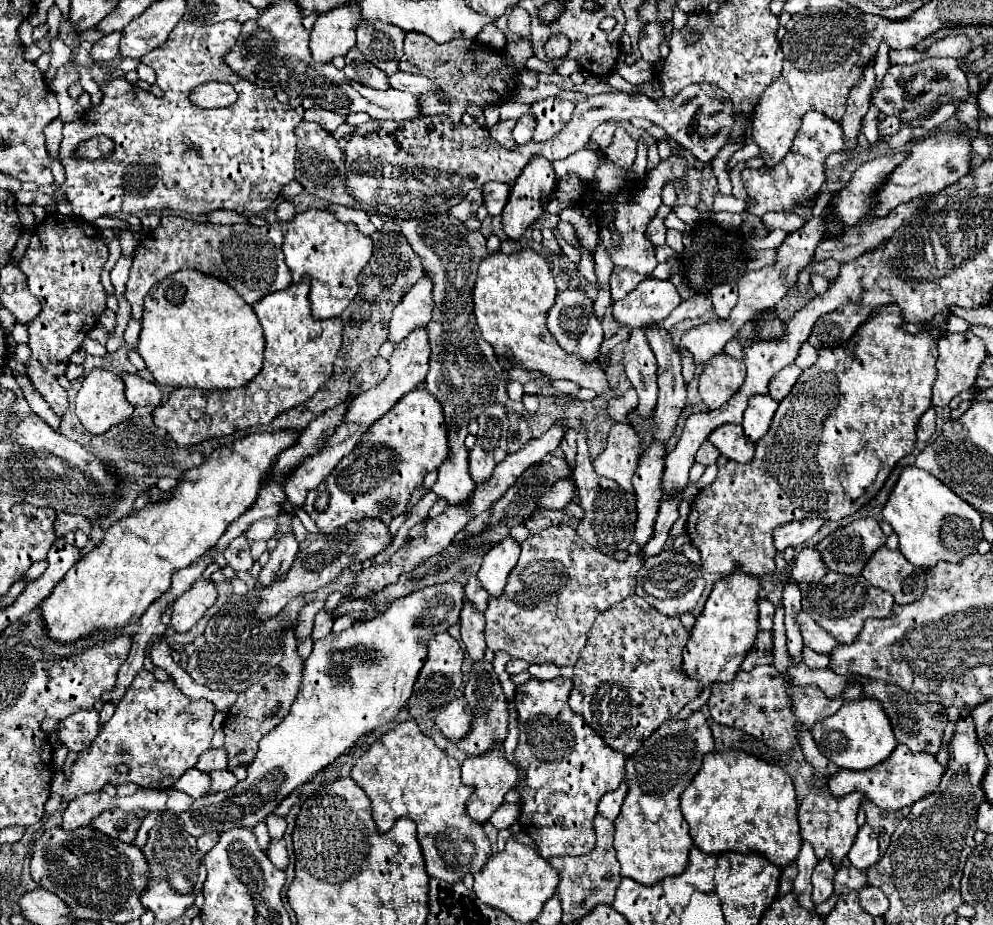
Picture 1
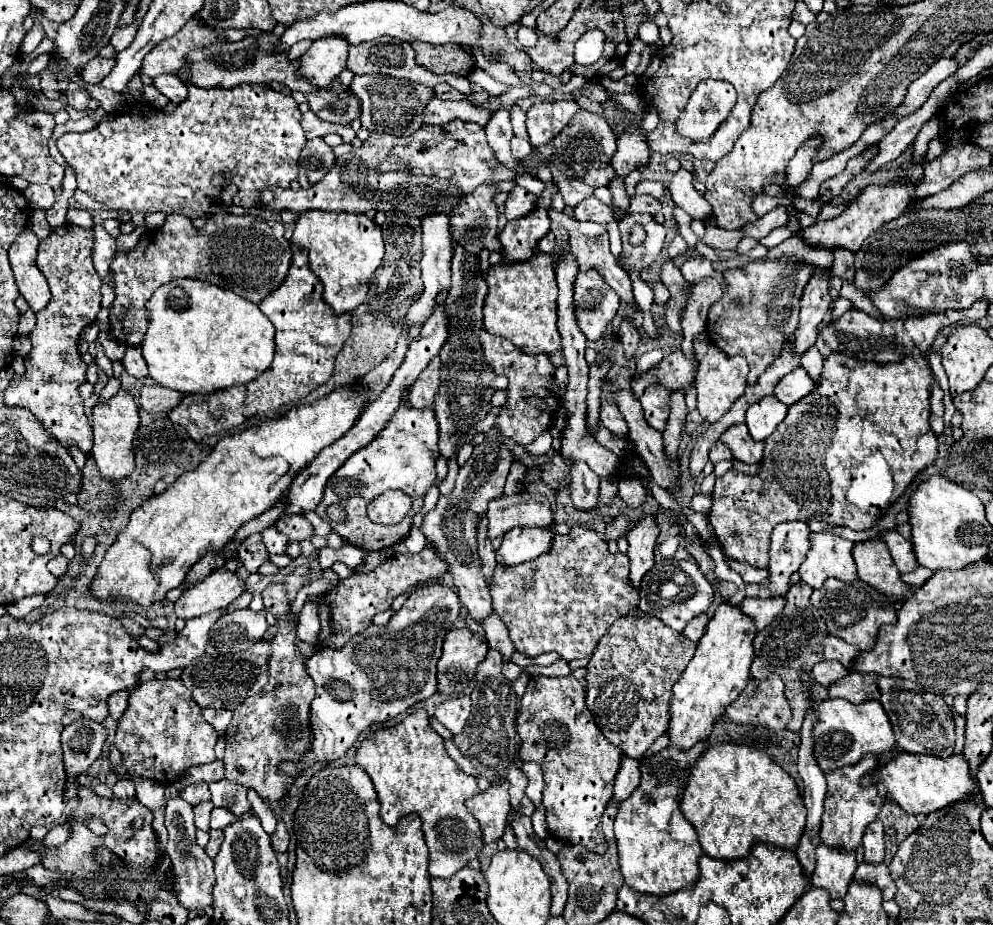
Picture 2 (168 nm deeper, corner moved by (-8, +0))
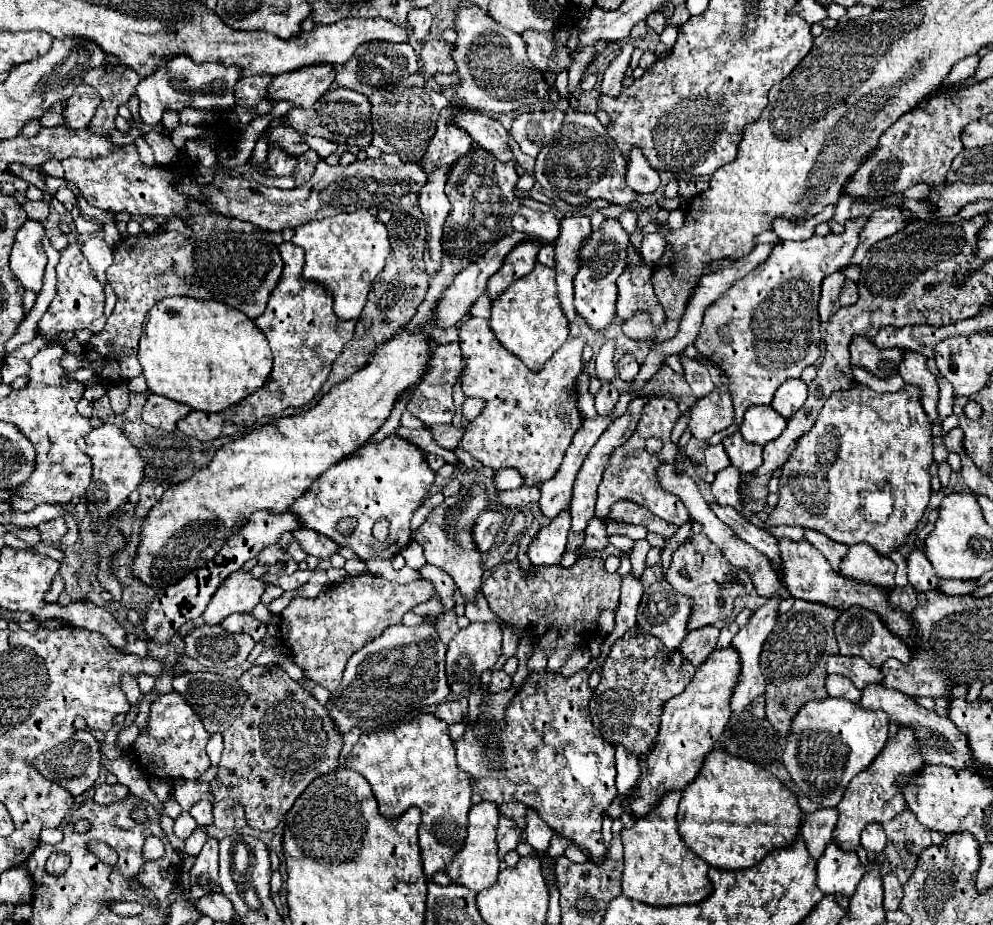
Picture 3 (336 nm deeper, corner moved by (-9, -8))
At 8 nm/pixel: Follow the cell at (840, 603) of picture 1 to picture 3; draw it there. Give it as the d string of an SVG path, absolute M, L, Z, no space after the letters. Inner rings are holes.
M852 606L840 612L838 620L834 622L836 642L842 656L862 656L872 666L882 666L888 658L898 658L900 662L910 662L910 650L902 638L890 632L890 628L884 624L884 620L862 606Z

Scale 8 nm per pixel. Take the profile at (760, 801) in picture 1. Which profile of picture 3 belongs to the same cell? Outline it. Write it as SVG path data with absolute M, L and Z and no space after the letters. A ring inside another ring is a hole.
M710 752L698 776L682 792L678 832L686 846L720 870L756 866L772 848L786 848L798 838L802 810L796 794L776 776L758 770L744 758Z

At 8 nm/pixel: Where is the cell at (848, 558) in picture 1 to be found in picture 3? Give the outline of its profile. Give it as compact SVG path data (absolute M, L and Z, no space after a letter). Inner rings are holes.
M912 548L908 558L906 558L906 566L908 566L908 582L918 590L918 592L926 592L938 586L938 578L932 572L932 566L928 562L928 558L924 558L924 552L920 548Z

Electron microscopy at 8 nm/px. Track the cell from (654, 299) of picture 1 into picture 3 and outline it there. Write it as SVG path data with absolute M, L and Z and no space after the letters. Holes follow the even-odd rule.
M632 352L624 354L618 362L616 362L616 370L618 370L618 376L624 380L624 382L632 382L640 370L640 364L636 360L636 356Z

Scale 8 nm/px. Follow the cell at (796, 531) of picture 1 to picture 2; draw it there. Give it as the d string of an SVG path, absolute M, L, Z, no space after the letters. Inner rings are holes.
M805 522L777 524L769 548L769 590L771 596L785 596L791 588L789 578L799 570L809 550L809 526Z

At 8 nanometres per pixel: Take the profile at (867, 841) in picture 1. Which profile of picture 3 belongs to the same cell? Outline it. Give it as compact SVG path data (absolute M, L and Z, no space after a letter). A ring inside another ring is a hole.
M868 824L862 832L862 846L866 848L868 852L868 860L876 860L884 846L886 846L886 834L882 830L880 824Z

